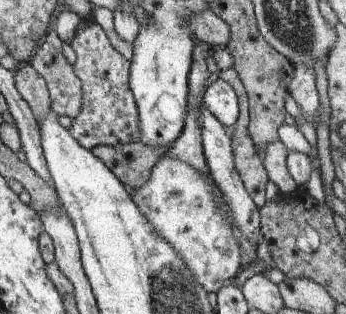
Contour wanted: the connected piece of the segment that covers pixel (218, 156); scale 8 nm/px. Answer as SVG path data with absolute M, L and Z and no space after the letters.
M202 102L202 106L200 106L200 112L202 112L203 152L210 175L214 182L216 182L218 188L222 190L222 196L226 198L226 202L228 202L228 206L230 206L230 212L232 212L232 218L234 218L234 224L238 226L238 230L240 230L254 246L258 246L258 244L262 242L259 209L252 201L252 198L250 198L250 194L246 192L246 188L244 188L244 184L242 184L242 180L240 180L240 176L238 176L238 172L236 172L234 168L230 130L225 128L210 110L206 109L204 102Z

